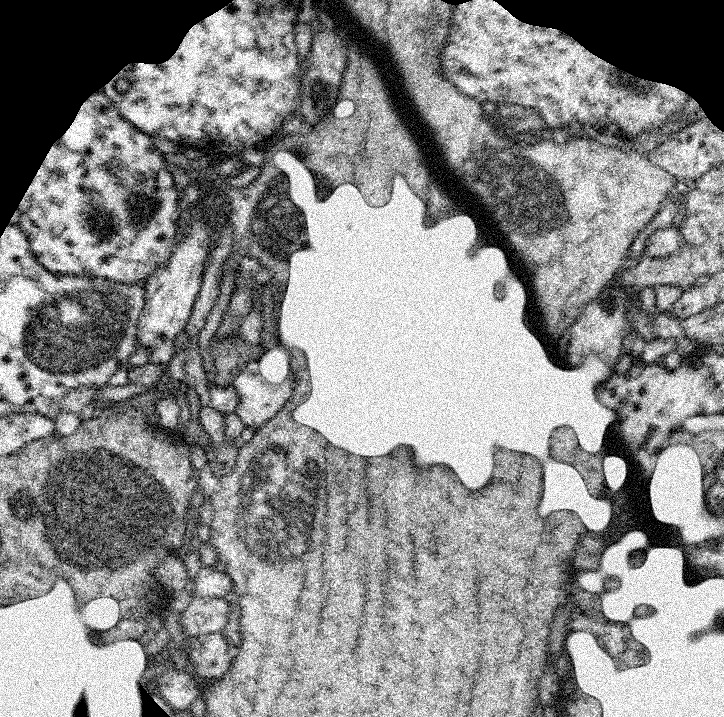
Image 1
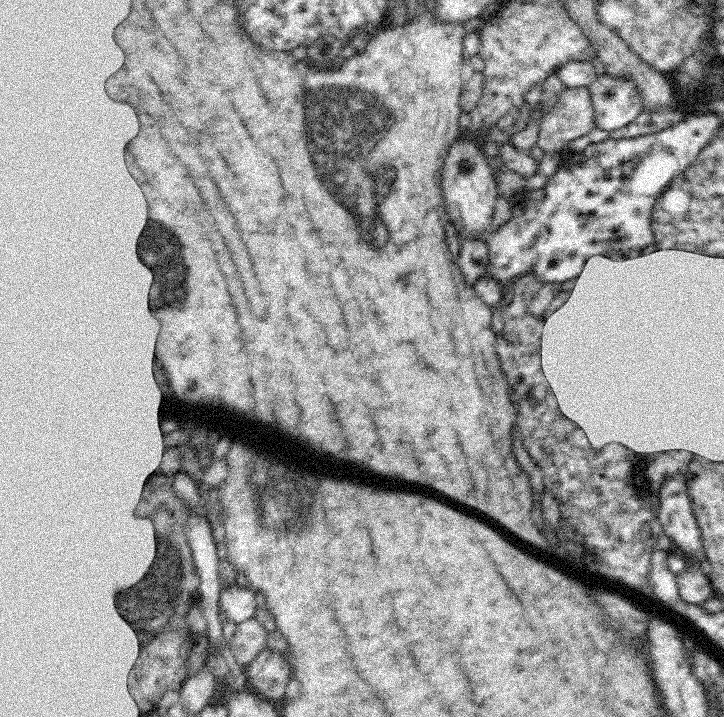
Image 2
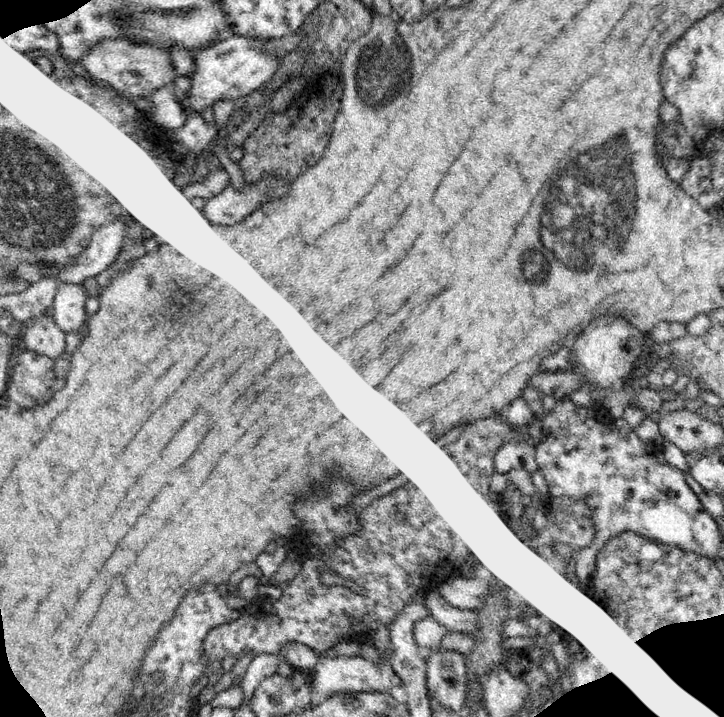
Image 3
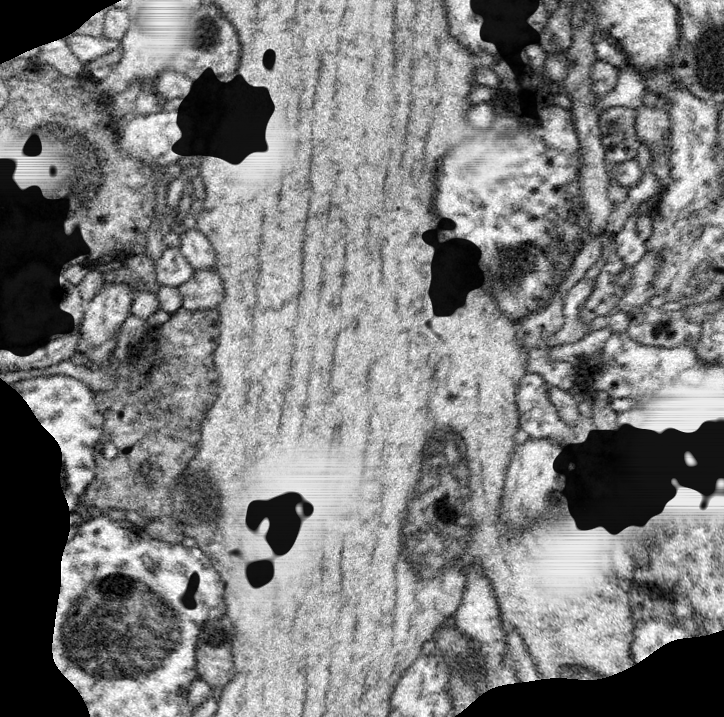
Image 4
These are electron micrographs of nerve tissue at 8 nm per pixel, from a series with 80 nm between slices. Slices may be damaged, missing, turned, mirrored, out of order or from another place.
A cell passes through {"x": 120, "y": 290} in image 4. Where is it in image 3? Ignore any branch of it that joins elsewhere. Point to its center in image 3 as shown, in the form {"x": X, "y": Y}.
{"x": 232, "y": 69}

